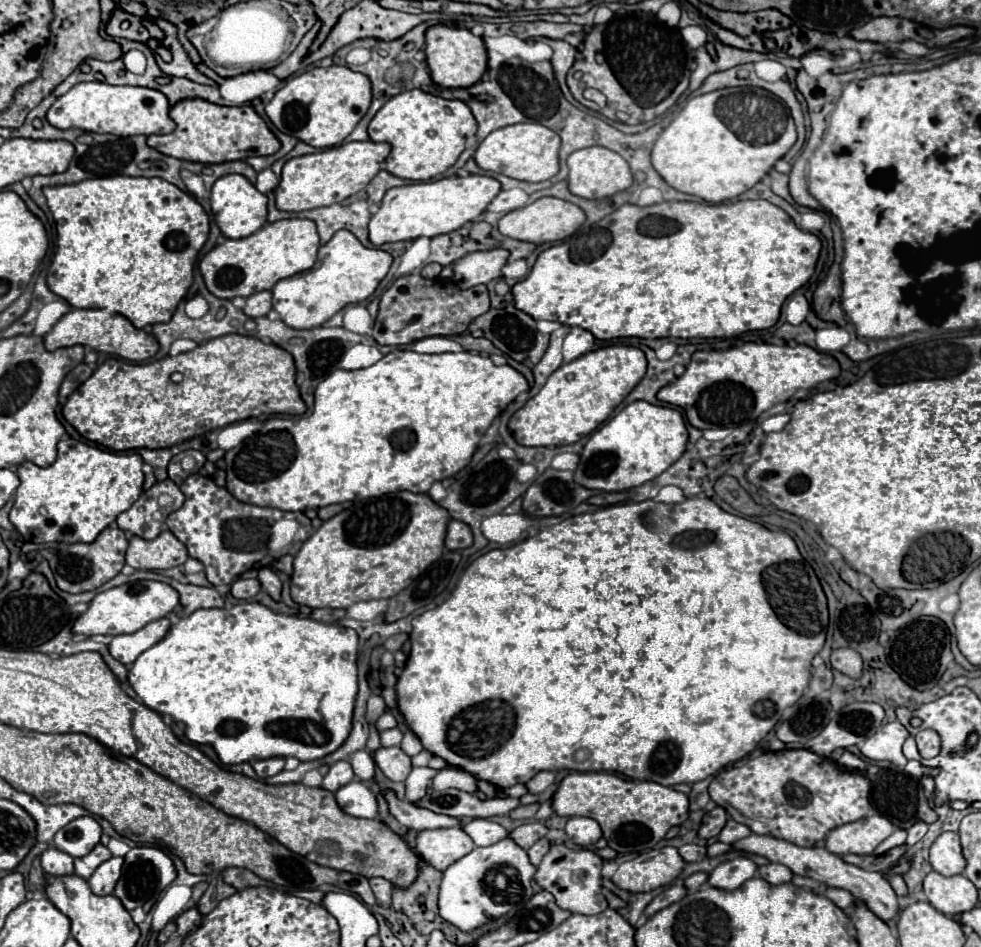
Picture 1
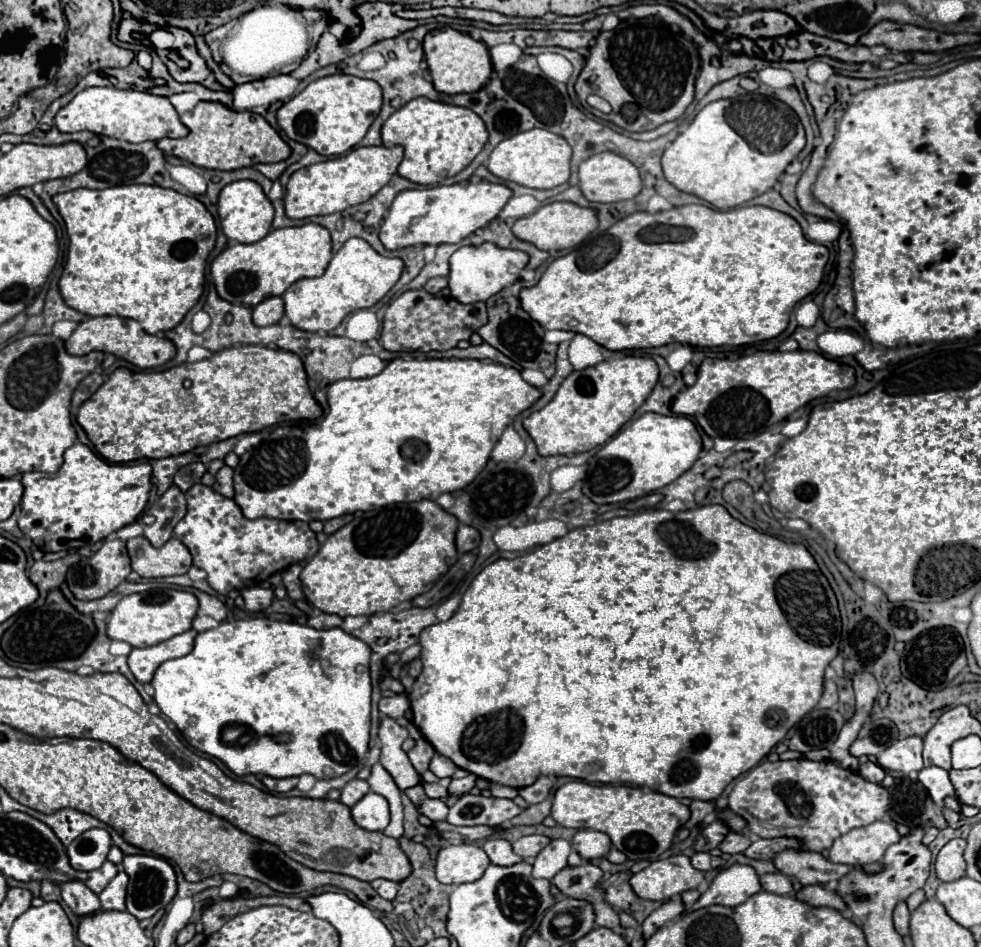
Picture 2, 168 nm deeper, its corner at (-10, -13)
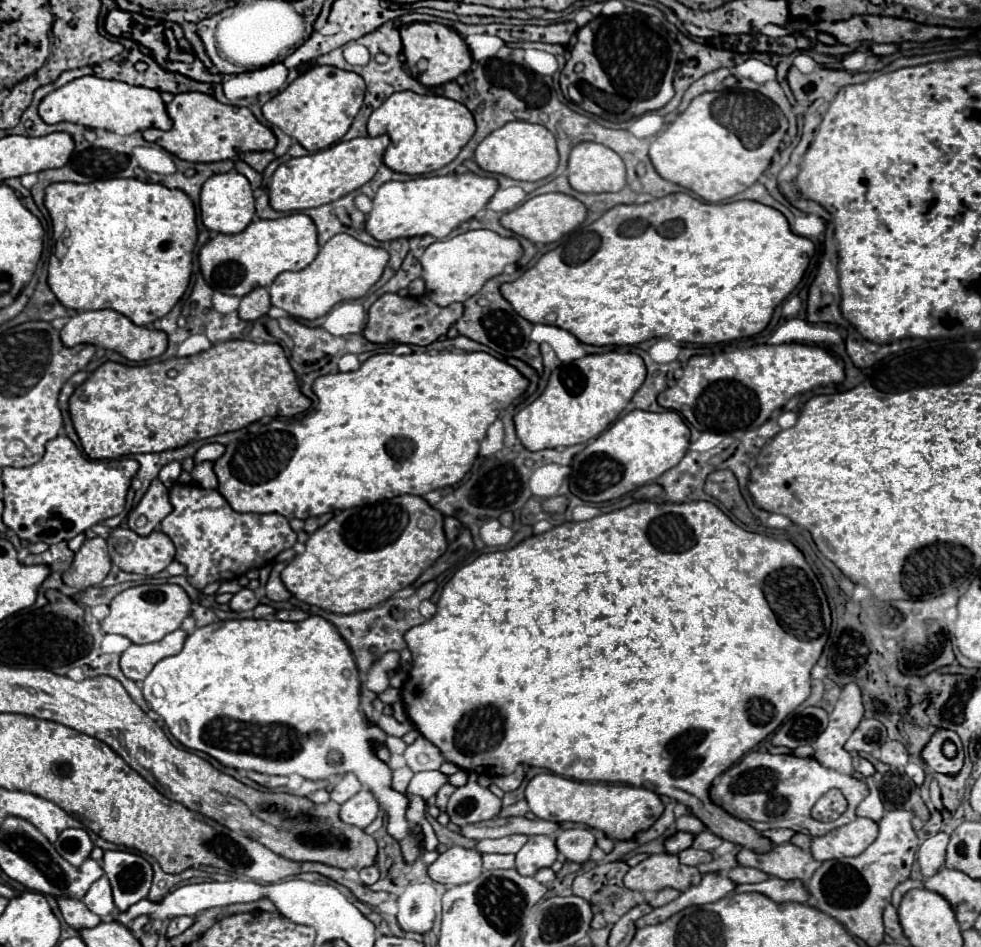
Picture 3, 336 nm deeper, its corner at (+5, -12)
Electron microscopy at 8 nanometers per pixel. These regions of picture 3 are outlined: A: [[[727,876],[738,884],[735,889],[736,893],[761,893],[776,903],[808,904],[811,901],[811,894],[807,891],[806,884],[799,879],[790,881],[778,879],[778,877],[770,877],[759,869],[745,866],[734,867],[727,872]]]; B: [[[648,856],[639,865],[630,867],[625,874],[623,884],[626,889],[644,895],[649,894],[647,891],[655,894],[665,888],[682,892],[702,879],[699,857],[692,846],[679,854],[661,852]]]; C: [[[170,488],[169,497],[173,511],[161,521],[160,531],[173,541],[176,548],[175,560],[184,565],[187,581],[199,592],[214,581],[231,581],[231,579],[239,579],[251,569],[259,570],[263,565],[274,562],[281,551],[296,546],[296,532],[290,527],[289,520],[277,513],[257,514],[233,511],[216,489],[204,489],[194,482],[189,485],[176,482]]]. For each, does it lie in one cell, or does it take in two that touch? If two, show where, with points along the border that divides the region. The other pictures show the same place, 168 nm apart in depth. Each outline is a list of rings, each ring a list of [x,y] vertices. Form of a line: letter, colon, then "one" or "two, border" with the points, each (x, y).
A: two, border (770, 878), (760, 882), (738, 884)
B: two, border (678, 854), (678, 860), (683, 864), (689, 866), (696, 865), (698, 867)
C: one

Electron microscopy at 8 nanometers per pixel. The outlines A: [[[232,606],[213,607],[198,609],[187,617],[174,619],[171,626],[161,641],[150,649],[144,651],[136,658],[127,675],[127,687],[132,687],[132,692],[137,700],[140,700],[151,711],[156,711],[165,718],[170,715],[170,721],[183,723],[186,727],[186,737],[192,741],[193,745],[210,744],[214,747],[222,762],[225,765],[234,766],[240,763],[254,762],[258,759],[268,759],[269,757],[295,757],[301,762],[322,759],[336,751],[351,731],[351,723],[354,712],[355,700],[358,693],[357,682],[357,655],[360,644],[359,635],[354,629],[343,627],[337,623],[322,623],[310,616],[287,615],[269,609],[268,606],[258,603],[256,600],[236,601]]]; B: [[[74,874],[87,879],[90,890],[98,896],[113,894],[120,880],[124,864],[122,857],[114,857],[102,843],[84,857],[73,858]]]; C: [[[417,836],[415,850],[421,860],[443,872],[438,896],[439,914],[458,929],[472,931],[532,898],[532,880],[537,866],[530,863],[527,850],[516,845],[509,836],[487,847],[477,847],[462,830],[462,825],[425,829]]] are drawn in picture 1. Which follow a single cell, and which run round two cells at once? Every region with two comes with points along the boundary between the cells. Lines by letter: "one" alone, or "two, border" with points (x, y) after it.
A: one
B: two, border (113, 856), (104, 860), (93, 871), (89, 880)
C: two, border (476, 846), (452, 862), (443, 872)

